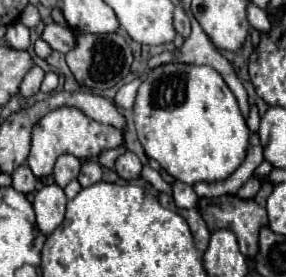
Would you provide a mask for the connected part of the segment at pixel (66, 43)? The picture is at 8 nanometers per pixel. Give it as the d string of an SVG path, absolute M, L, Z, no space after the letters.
M48 23L44 33L42 33L42 39L46 43L50 43L50 47L54 51L60 51L60 53L68 53L74 45L76 45L76 31L70 29L68 25L58 25L58 23Z

